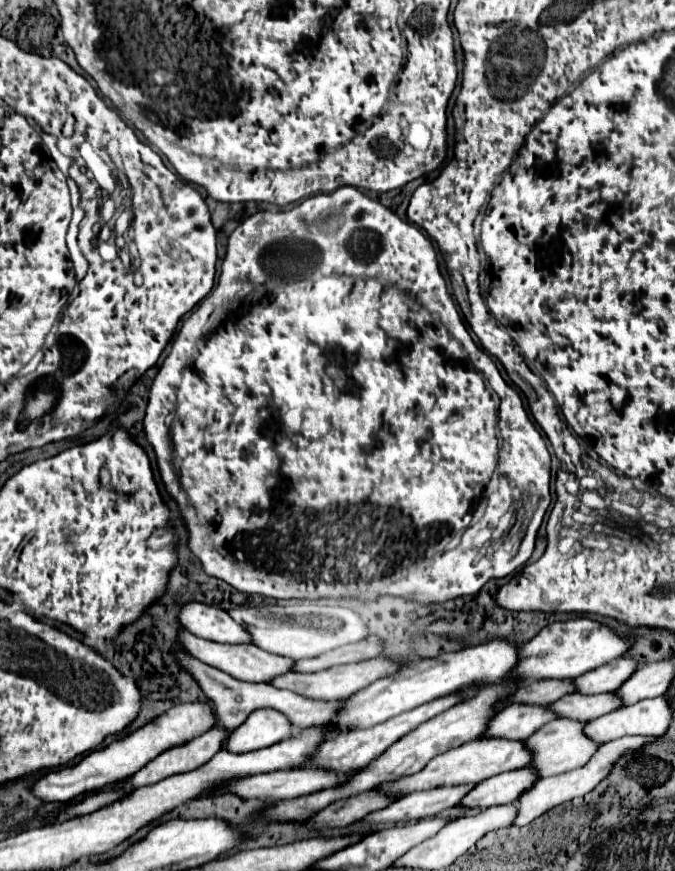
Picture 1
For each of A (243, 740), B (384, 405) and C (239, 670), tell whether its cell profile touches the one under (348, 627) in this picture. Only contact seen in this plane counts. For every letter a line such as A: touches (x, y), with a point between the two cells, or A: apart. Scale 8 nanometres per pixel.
A: apart
B: touches (296, 600)
C: touches (271, 652)

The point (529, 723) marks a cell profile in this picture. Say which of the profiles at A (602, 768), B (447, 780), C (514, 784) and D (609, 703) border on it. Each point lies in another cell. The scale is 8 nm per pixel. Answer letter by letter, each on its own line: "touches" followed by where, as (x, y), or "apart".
A: apart
B: touches (501, 738)
C: apart
D: touches (553, 711)

